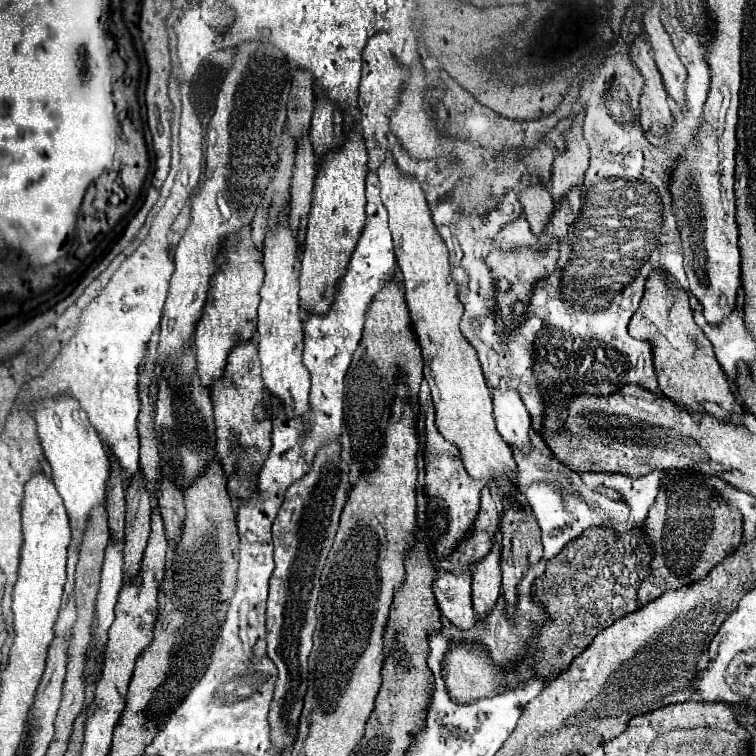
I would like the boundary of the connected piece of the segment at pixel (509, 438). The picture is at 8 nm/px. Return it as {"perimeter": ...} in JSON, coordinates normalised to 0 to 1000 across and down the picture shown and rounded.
{"perimeter":[[[649,512],[652,525],[652,552],[657,560],[660,575],[668,586],[687,591],[692,599],[700,599],[700,567],[702,567],[702,549],[694,541],[687,520],[676,512]]]}

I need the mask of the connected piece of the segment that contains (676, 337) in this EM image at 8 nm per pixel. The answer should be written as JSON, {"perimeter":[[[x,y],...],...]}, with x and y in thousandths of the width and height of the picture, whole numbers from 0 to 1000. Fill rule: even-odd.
{"perimeter":[[[869,356],[869,358],[858,361],[858,369],[853,374],[853,390],[832,425],[832,443],[840,448],[848,448],[848,451],[858,451],[858,456],[864,462],[864,483],[866,483],[872,515],[885,528],[911,538],[922,552],[930,546],[940,546],[948,554],[970,554],[972,552],[972,557],[978,557],[978,552],[983,552],[983,544],[980,544],[983,538],[970,525],[967,507],[962,504],[956,488],[951,485],[951,480],[946,475],[940,451],[933,446],[930,435],[917,425],[909,388],[901,385],[901,380],[896,380],[896,374],[890,374],[890,369],[885,369],[882,358]]]}

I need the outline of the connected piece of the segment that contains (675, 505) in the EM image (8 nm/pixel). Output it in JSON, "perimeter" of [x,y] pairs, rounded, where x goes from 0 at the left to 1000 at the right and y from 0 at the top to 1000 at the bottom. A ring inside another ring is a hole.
{"perimeter":[[[906,620],[882,623],[874,634],[853,700],[866,721],[861,755],[869,755],[874,766],[930,766],[983,713],[980,679],[959,665],[933,628]]]}

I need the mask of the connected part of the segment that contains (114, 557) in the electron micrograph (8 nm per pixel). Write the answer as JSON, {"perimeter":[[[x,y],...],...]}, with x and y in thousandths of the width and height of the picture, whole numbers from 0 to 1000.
{"perimeter":[[[144,713],[144,724],[139,726],[139,745],[134,753],[134,779],[128,787],[128,819],[131,827],[126,832],[128,853],[142,851],[142,832],[149,824],[149,806],[155,798],[155,787],[163,774],[163,716]]]}

